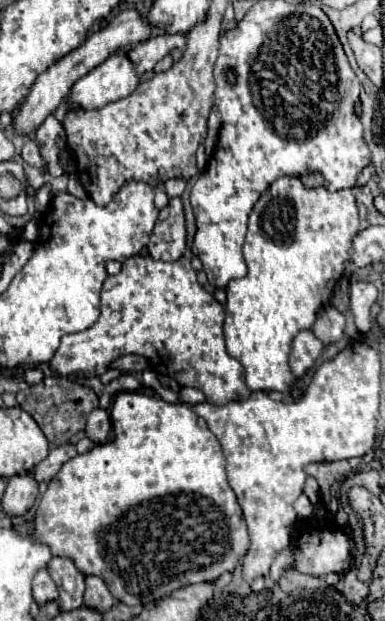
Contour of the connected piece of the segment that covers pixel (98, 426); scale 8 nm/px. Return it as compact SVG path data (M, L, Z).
M93 409L87 417L87 437L93 443L105 443L111 429L111 419L105 409Z

